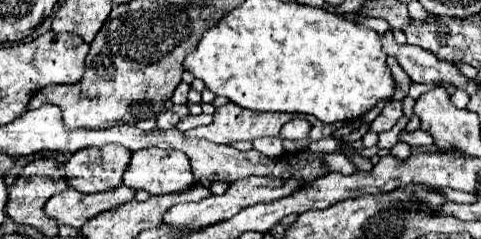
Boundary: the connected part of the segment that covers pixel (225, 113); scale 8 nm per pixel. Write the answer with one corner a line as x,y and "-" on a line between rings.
226,103
214,111
214,121
204,127
186,131
190,137
204,137
212,143
234,143
240,139
258,139
258,137
278,137
280,127
290,121
292,113
258,113
246,111
236,103

